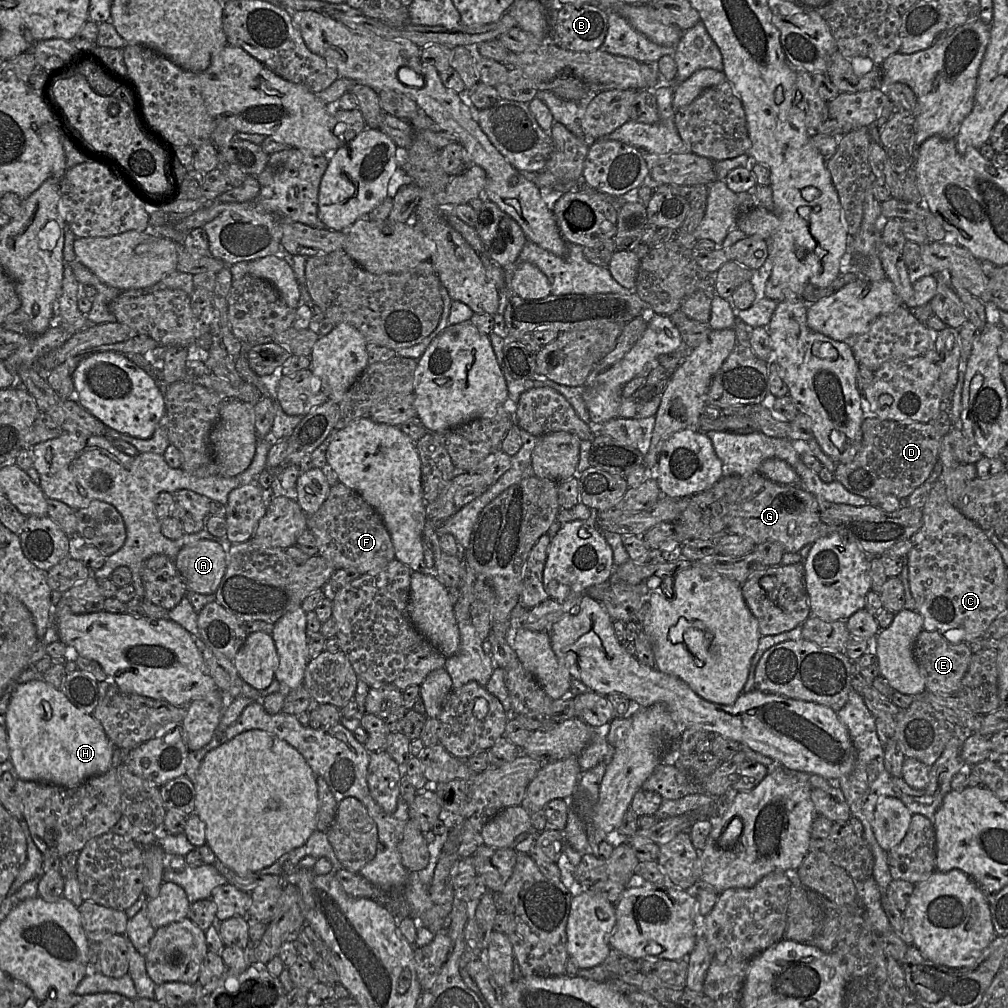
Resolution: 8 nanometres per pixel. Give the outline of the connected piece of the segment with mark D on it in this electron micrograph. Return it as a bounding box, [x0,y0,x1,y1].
[835,417,942,501]

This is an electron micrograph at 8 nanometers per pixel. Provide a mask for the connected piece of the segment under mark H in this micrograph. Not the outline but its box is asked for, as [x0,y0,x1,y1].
[6,680,115,788]

